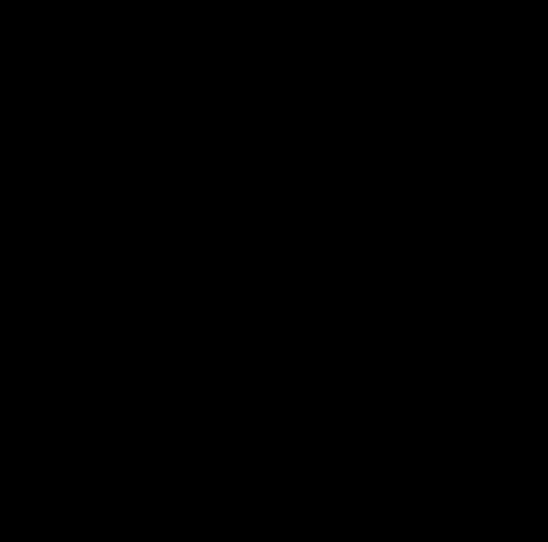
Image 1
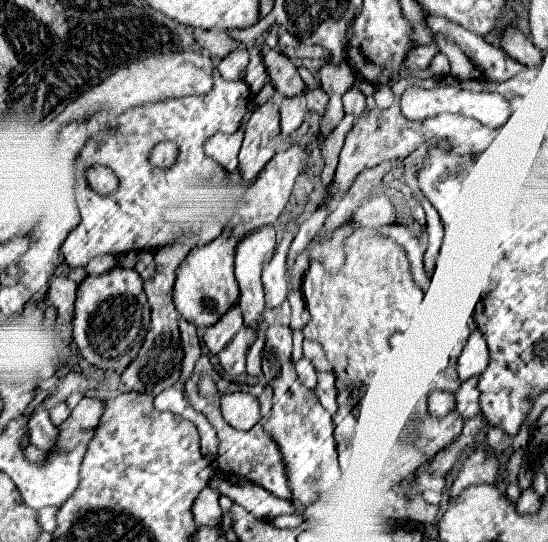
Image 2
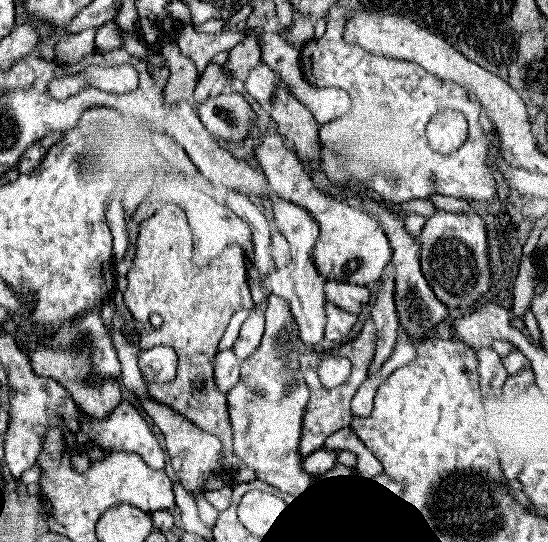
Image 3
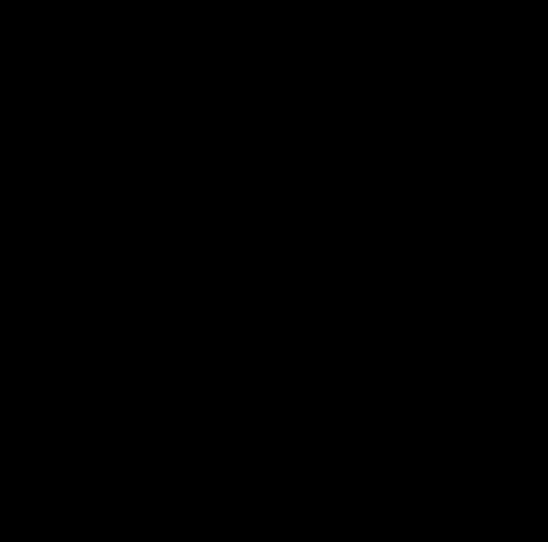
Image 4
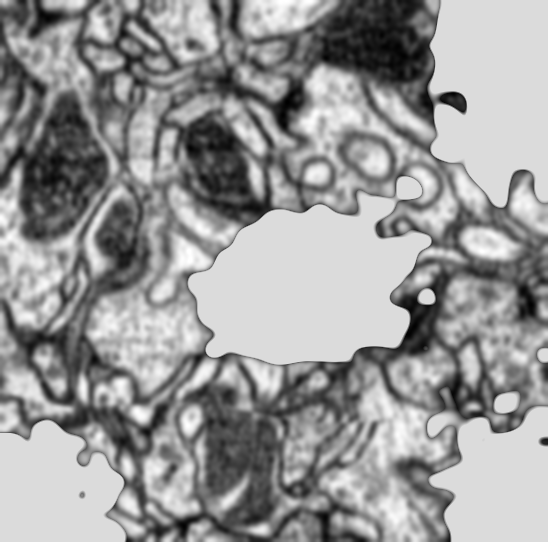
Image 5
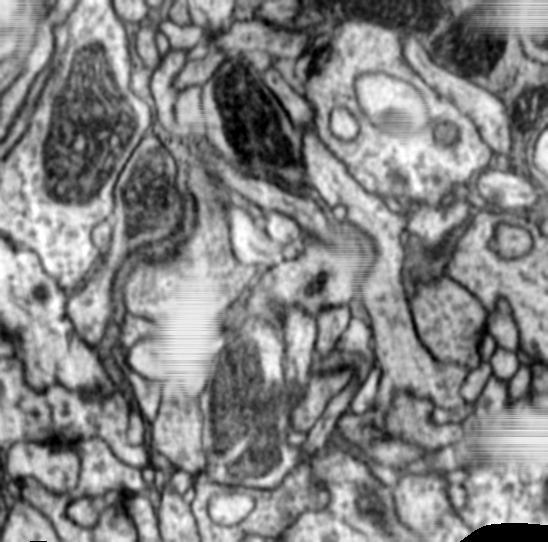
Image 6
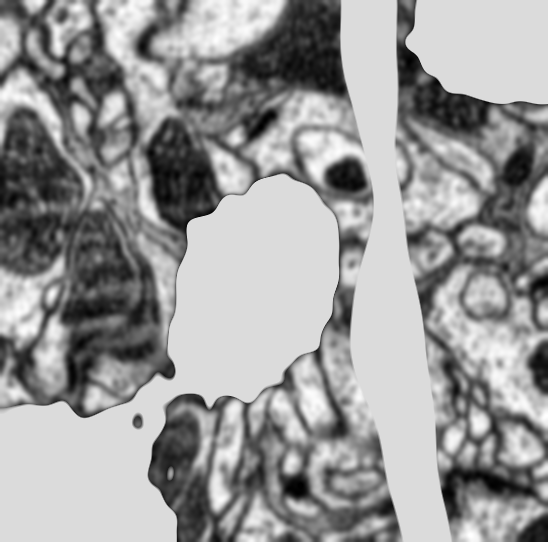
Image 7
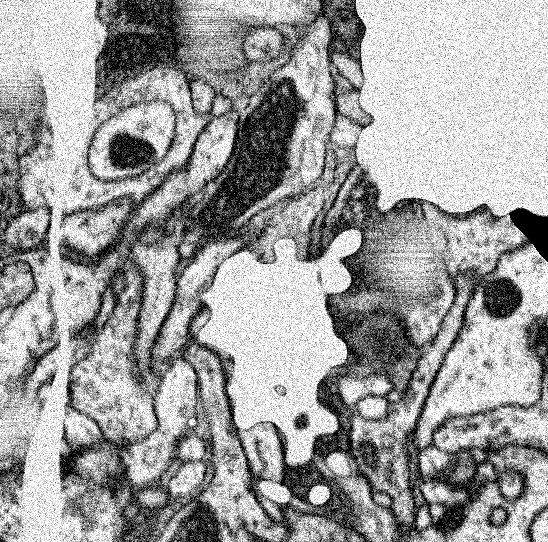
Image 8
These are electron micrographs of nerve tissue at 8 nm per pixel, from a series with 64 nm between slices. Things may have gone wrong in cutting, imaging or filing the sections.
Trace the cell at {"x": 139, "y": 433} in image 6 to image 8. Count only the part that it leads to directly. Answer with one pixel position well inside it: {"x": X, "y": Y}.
{"x": 431, "y": 460}

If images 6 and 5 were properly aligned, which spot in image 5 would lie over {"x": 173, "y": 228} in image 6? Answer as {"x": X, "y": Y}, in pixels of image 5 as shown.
{"x": 144, "y": 274}

